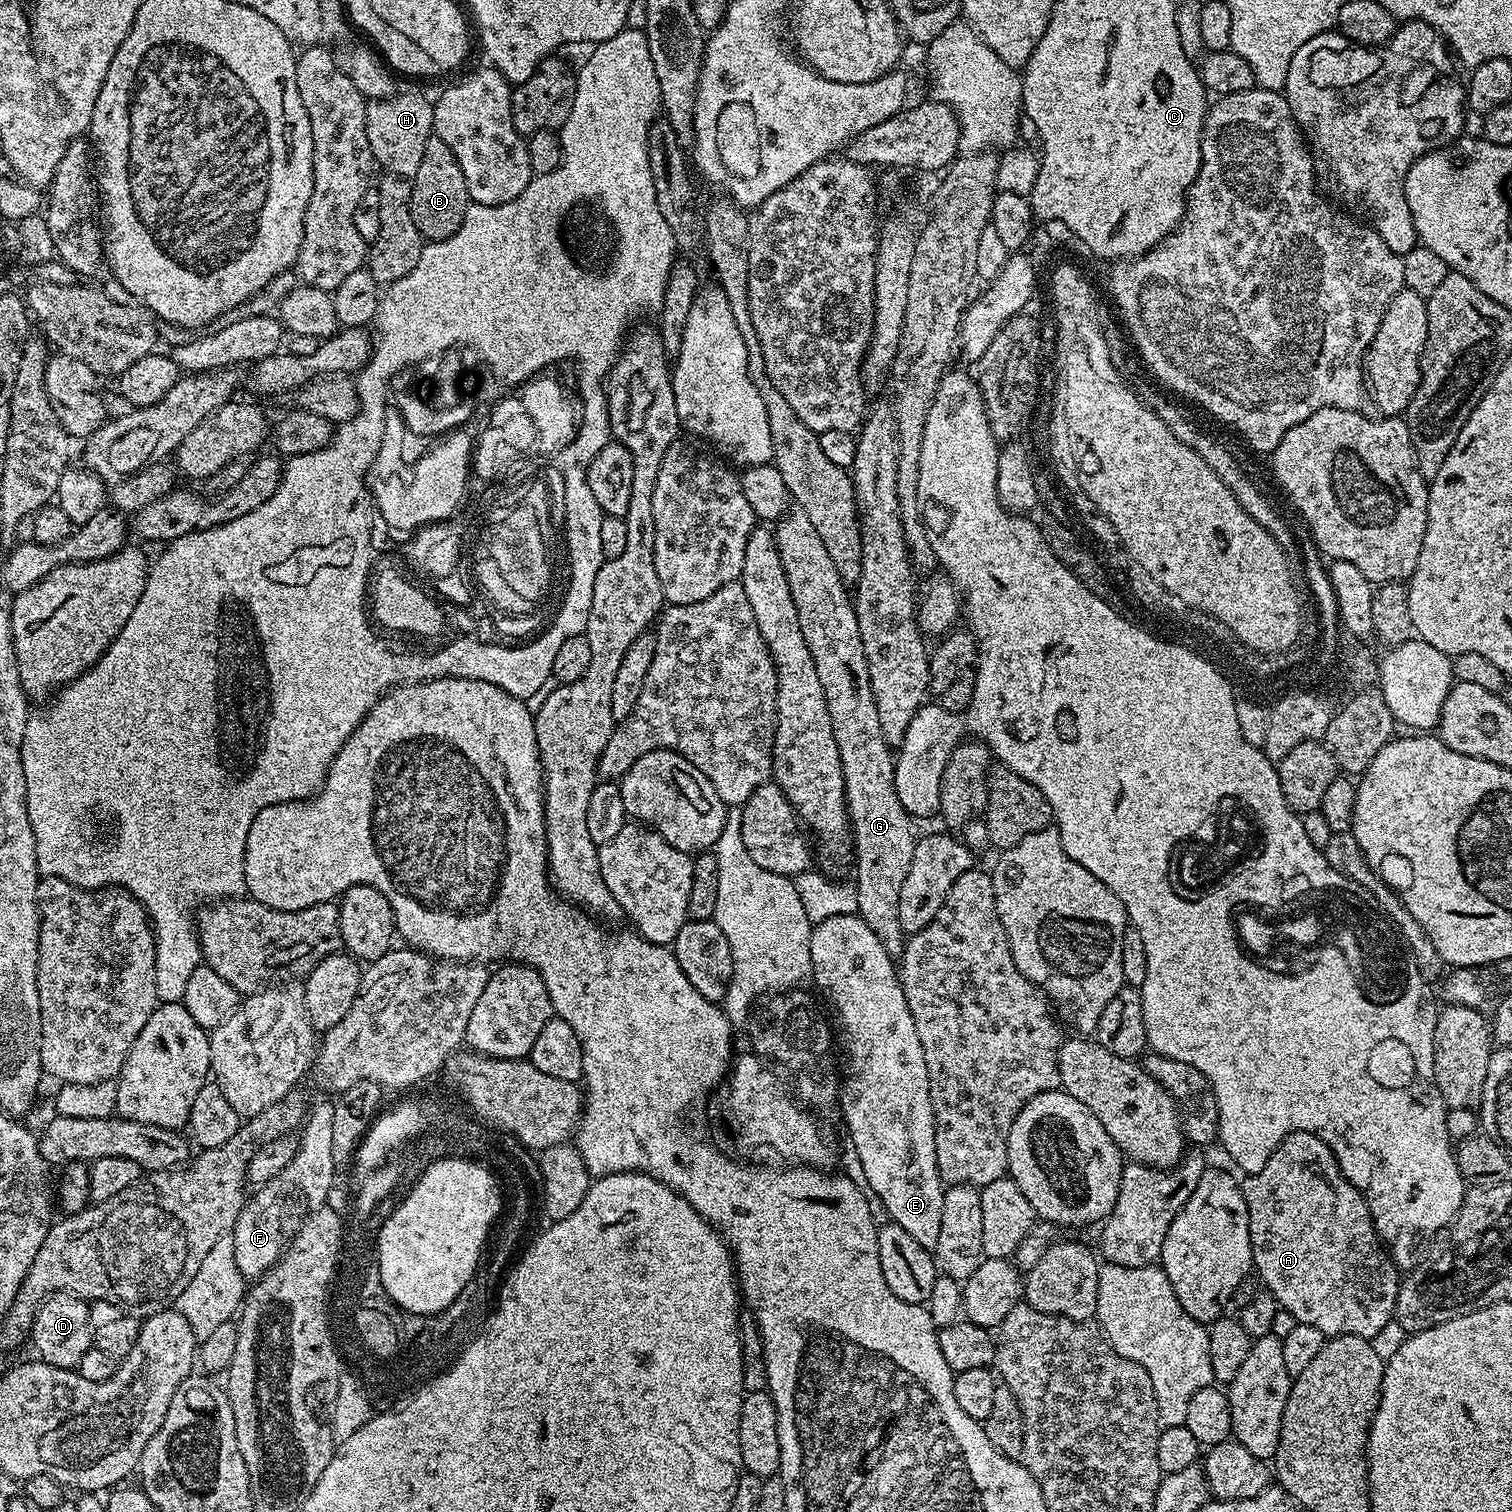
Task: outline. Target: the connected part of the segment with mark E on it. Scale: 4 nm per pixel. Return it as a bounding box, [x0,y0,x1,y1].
[810,913,946,1250]

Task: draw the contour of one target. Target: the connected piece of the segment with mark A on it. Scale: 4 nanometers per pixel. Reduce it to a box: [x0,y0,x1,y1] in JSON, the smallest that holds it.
[1242,1132,1402,1340]

